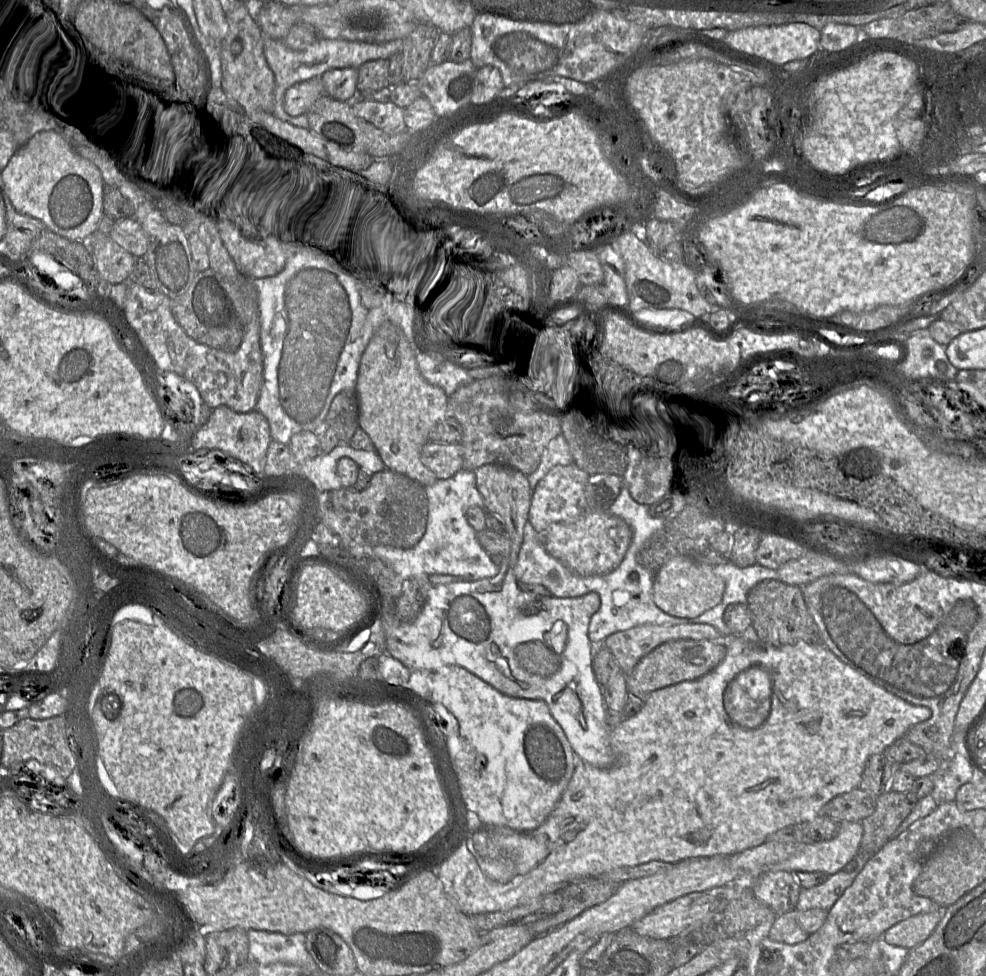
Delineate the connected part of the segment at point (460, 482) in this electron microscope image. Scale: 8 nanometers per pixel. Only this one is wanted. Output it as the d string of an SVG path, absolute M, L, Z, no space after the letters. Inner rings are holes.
M460 469L452 477L443 480L437 479L432 485L425 486L424 489L428 500L428 516L426 532L419 543L409 549L378 545L373 548L373 556L382 560L404 580L410 576L420 574L452 575L461 577L465 581L495 577L499 573L500 567L493 563L490 554L481 546L478 541L477 532L469 525L465 517L466 510L471 506L485 508L482 497L476 488L474 471Z

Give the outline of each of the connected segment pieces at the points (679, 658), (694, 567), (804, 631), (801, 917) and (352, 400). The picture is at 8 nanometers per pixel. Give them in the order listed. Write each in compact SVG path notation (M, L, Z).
M677 640L661 644L644 656L626 676L627 690L635 696L646 697L656 690L696 680L718 666L725 655L725 645L707 640Z
M676 556L664 563L654 574L651 598L662 612L675 618L694 618L720 603L725 590L724 580L716 575L712 567L697 563L687 556Z
M774 579L761 581L749 590L746 606L751 617L751 626L755 629L761 643L773 647L783 647L798 641L822 644L799 586L786 585Z
M794 909L777 915L767 937L789 945L798 944L816 932L824 924L827 915L828 911L822 909Z
M343 390L333 398L325 418L338 436L339 445L348 445L358 425L358 402L355 391Z

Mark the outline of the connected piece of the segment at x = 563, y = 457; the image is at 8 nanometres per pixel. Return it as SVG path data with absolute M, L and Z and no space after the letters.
M558 434L545 447L537 469L526 476L531 488L531 495L537 483L551 470L554 466L567 466L573 463L568 444L564 437Z

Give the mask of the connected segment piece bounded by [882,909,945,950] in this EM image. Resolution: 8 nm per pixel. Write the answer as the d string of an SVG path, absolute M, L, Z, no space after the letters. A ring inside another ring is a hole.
M944 910L913 915L887 929L882 938L891 945L913 949L929 938L941 921Z

